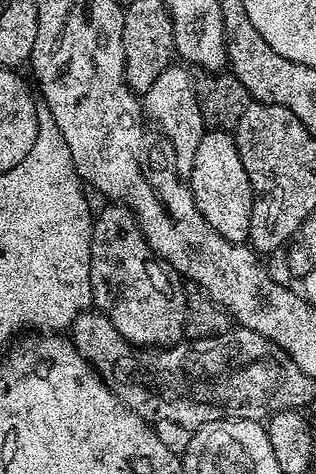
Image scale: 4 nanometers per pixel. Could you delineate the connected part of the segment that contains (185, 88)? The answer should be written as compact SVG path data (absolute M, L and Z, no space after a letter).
M184 65L166 68L162 77L158 77L158 81L154 81L154 85L150 85L150 89L143 92L142 110L151 122L153 119L160 126L161 133L168 138L168 143L172 146L172 155L176 158L175 174L180 177L191 176L194 153L198 149L198 141L202 141L206 130L206 124L196 100L193 72Z

